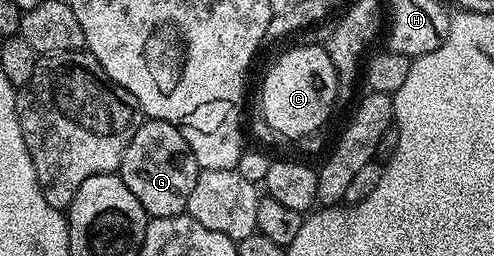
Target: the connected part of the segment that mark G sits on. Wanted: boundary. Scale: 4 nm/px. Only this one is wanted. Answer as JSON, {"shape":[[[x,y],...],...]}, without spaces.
{"shape":[[[146,118],[124,150],[120,175],[124,186],[128,186],[144,206],[147,217],[153,218],[185,213],[188,194],[192,194],[192,186],[196,186],[199,171],[181,128],[163,120]]]}

